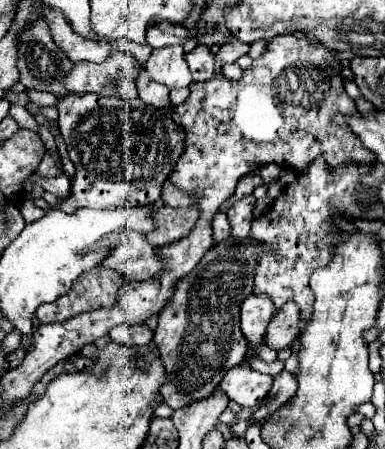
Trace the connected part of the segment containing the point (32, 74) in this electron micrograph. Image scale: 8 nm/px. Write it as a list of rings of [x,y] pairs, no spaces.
[[[38,17],[22,35],[20,35],[20,59],[18,59],[18,69],[20,69],[20,83],[26,89],[34,91],[48,91],[54,93],[56,97],[66,97],[70,91],[64,85],[66,75],[74,69],[74,61],[68,61],[68,55],[54,43],[52,33],[48,29],[48,23],[44,17]]]

